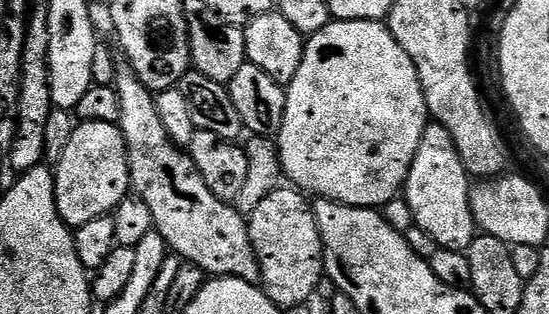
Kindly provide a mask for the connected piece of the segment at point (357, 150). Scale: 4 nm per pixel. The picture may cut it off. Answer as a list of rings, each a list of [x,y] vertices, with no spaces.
[[[334,20],[320,32],[309,35],[302,48],[300,68],[296,68],[296,76],[292,76],[285,91],[284,120],[276,141],[285,181],[293,189],[342,206],[371,208],[387,206],[403,193],[430,113],[416,64],[412,64],[408,52],[396,44],[381,21]]]

